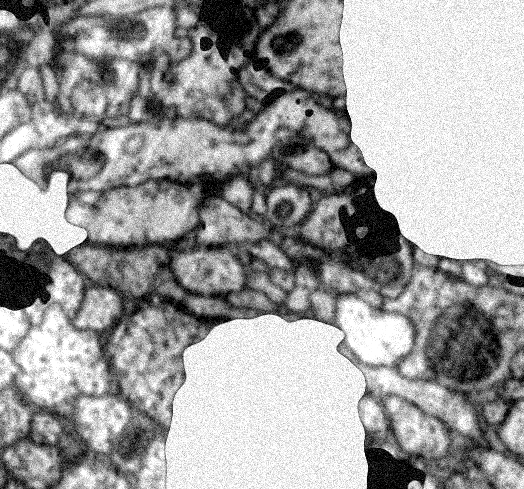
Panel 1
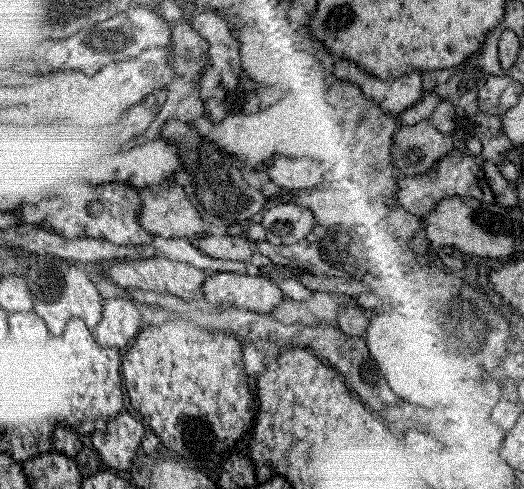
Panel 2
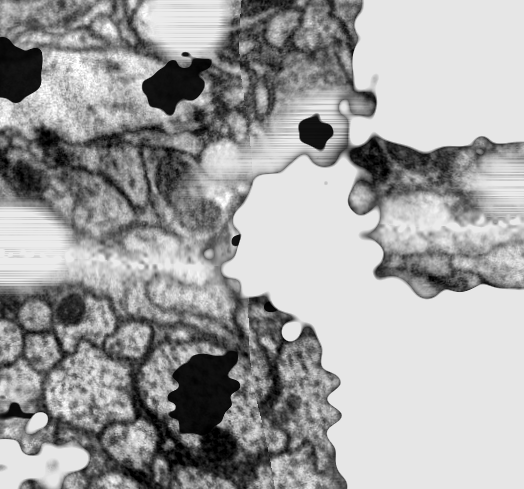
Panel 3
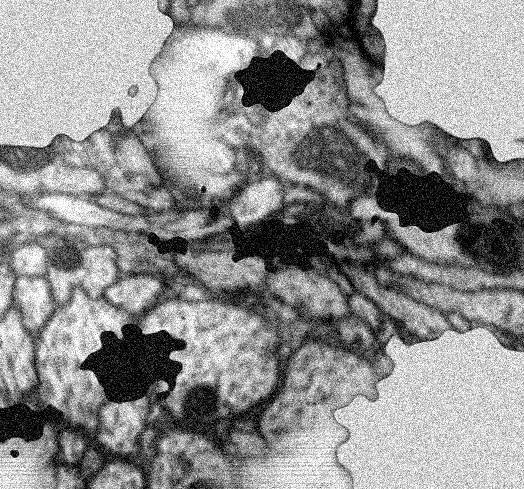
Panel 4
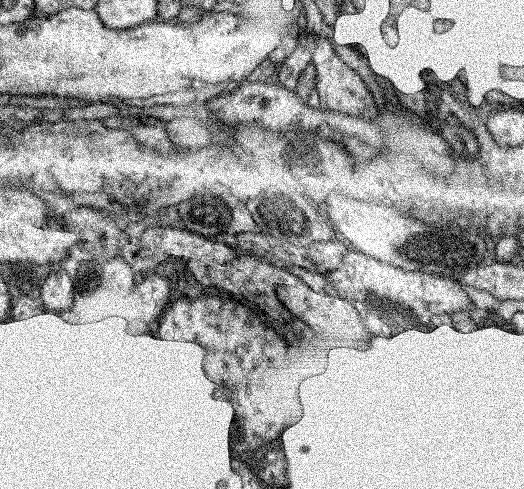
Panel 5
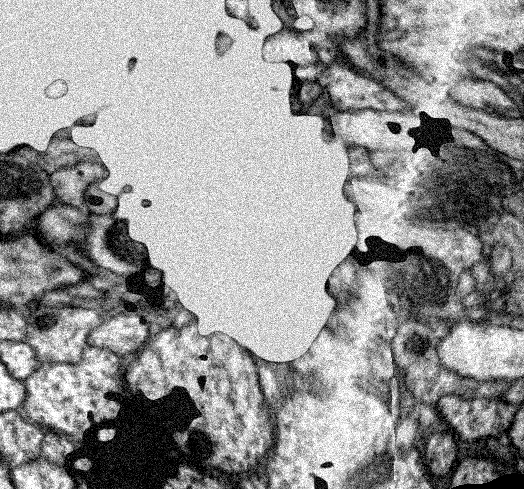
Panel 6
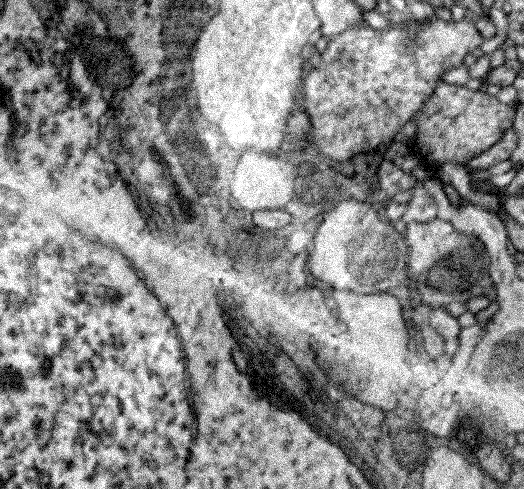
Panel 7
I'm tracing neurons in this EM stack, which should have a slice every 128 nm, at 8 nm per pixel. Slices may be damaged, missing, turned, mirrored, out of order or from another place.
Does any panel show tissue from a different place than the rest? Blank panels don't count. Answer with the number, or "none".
7

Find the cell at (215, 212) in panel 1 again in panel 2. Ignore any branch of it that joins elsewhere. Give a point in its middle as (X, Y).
(166, 213)

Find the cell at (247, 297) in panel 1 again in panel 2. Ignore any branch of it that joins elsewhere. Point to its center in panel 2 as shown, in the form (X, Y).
(294, 312)

